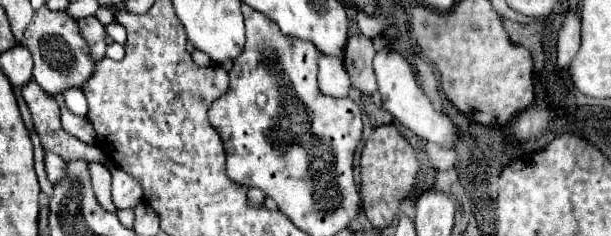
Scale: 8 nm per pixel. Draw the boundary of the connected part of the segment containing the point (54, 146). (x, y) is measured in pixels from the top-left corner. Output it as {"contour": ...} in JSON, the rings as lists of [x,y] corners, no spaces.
{"contour":[[[31,80],[31,82],[27,82],[27,84],[23,86],[23,98],[25,98],[25,102],[27,102],[27,106],[29,106],[31,114],[33,114],[35,130],[37,130],[37,136],[39,136],[39,140],[41,140],[45,152],[53,152],[53,154],[61,156],[65,162],[67,162],[67,160],[69,160],[69,162],[71,162],[71,160],[85,160],[85,162],[99,162],[99,164],[103,164],[103,166],[109,164],[109,158],[107,158],[107,154],[103,152],[103,148],[99,148],[97,144],[85,144],[85,142],[81,142],[79,138],[75,138],[75,136],[71,136],[69,132],[63,130],[63,126],[61,126],[61,116],[59,116],[59,106],[57,106],[55,98],[47,96],[47,92],[43,92],[43,88],[39,88],[39,84],[35,84],[35,80]]]}

